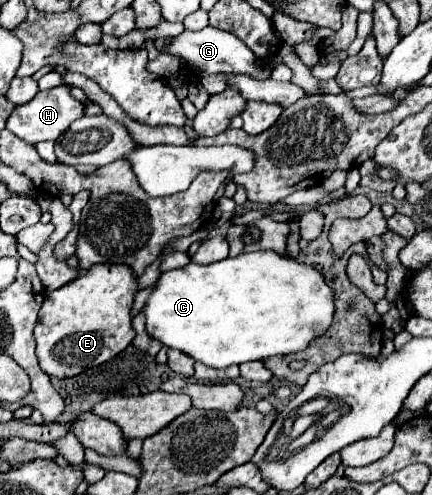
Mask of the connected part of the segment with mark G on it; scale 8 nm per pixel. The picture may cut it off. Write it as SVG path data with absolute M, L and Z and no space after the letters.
M205 27L201 31L185 31L169 43L169 51L177 57L183 57L189 67L201 75L215 75L215 73L245 73L249 77L265 79L271 75L271 69L265 63L259 63L253 53L249 53L249 47L233 37L233 33L217 29L217 27Z

